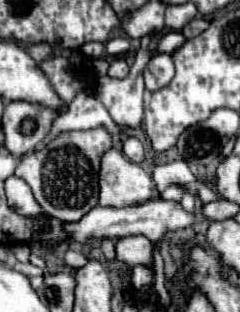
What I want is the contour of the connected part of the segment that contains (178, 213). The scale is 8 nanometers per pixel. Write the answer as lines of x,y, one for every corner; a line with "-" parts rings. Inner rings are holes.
153,199
143,205
125,207
125,209
109,209
109,207
95,207
91,209
81,221
67,223
67,231
71,237
79,243
89,241
91,237
97,239
119,239
119,237
131,237
131,235
145,235
147,239
159,241
169,231
179,231
185,227
191,227
195,223
195,213
185,211
181,203
177,201
165,201
165,199

